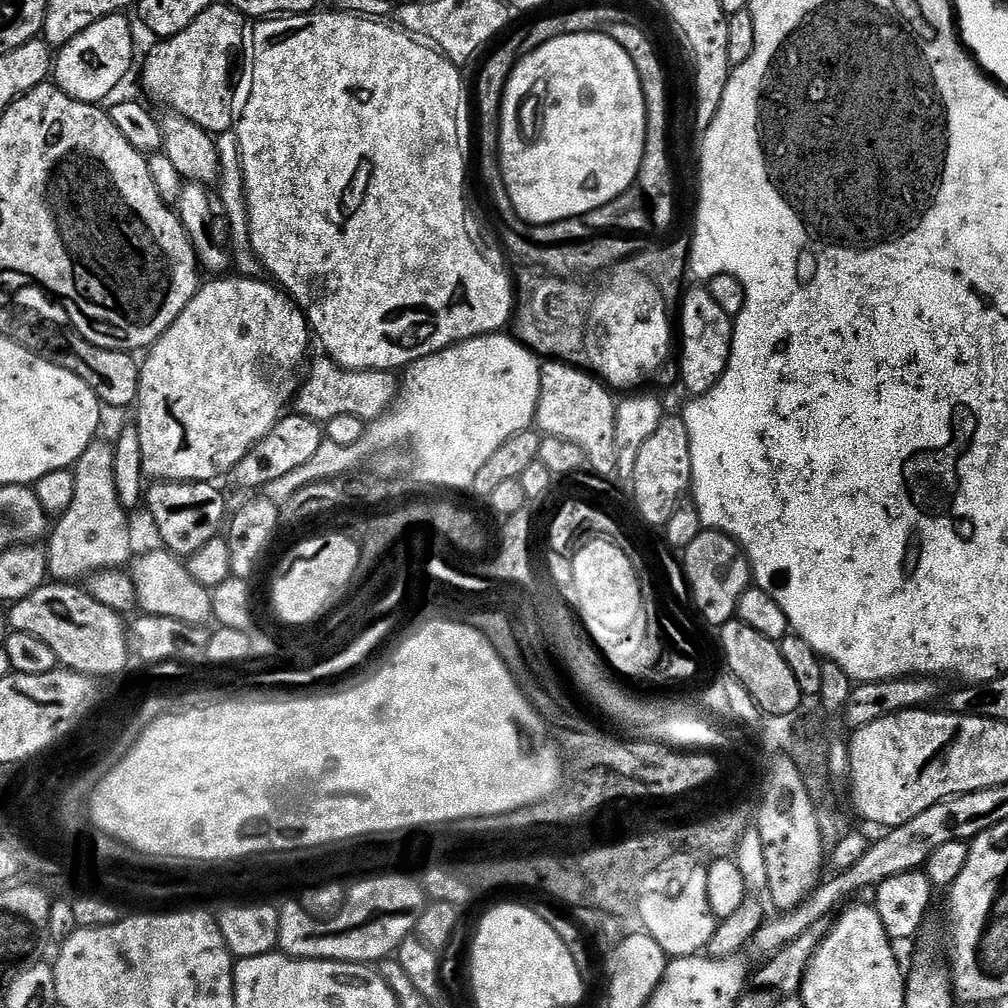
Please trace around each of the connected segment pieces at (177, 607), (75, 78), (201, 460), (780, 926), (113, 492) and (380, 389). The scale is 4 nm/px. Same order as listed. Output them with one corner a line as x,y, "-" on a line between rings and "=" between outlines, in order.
167,551
144,552
130,564
130,577
136,591
136,602
141,613
162,618
178,618
178,622
207,625
213,619
212,593
194,582
185,561
=
127,15
107,16
82,30
54,56
54,83
70,98
84,104
99,105
124,79
132,68
136,44
132,41
132,24
=
236,274
229,275
227,278
209,280
212,280
209,284
208,281
201,283
200,289
194,294
194,298
190,298
186,310
182,310
182,314
178,314
174,323
156,339
151,348
147,349
145,356
148,357
143,357
140,365
140,385
134,405
134,411
136,411
134,427
140,439
142,470
145,477
156,482
161,480
212,482
217,479
215,476
220,471
223,473
225,470
231,470
259,440
266,438
266,434
270,434
270,430
274,430
276,423
285,415
286,409
284,407
287,404
289,407
298,388
296,367
303,362
304,355
308,352
308,336
310,337
308,318
275,283
264,278
241,278
=
992,788
967,792
961,796
951,796
948,800
938,802
934,806
930,806
930,810
922,810
922,814
918,814
918,818
910,818
910,822
906,822
902,826
887,829
883,833
884,837
877,844
876,841
869,843
866,854
862,854
860,861
854,862
854,866
850,866
850,870
836,872
829,880
827,877
823,882
817,884
815,890
797,908
781,911
773,920
772,917
765,919
758,934
754,934
750,945
751,951
756,951
760,958
773,956
795,939
800,938
808,927
819,920
827,919
831,915
830,912
835,913
841,905
851,901
853,899
851,896
855,892
860,892
863,888
875,889
877,884
891,876
923,869
928,863
930,854
934,854
934,850
938,850
938,846
942,846
945,842
975,840
976,828
978,828
976,822
978,820
982,822
982,818
986,820
990,816
990,812
996,808
996,802
1002,802
1000,792
996,792
=
93,442
82,454
82,458
76,460
72,468
74,500
70,502
70,510
66,510
51,525
50,535
47,537
47,540
49,539
48,544
46,543
48,575
56,582
80,582
91,576
93,572
100,572
104,568
123,569
134,556
132,532
128,529
129,513
118,498
118,486
114,486
114,458
116,453
111,443
100,443
=
331,358
316,360
308,377
303,377
294,396
294,408
299,415
317,422
338,418
338,414
354,414
365,422
383,416
398,400
398,376
392,370
375,368
343,368

